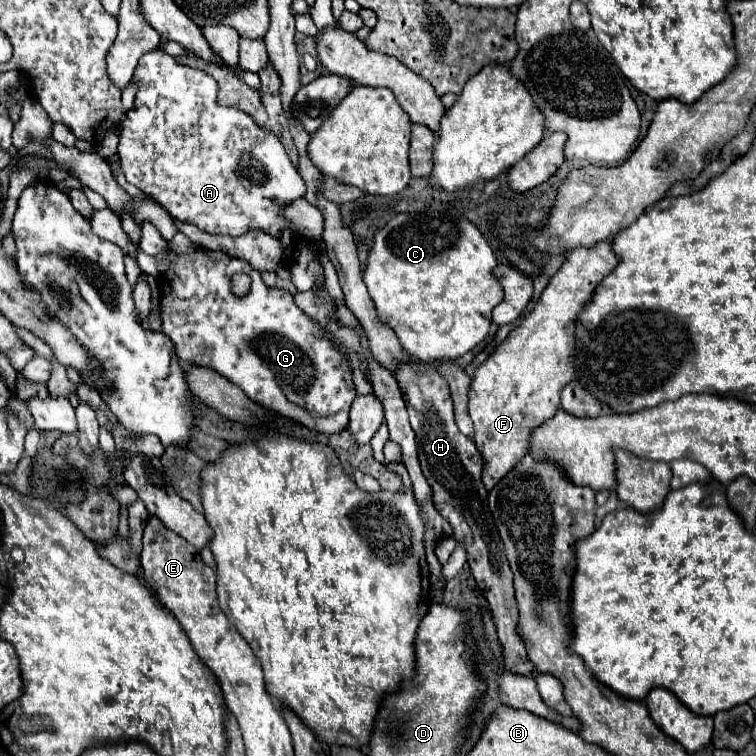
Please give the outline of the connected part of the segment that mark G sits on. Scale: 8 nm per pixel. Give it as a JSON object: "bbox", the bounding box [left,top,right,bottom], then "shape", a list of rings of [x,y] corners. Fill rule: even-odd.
{"bbox":[160,249,356,435],"shape":[[[198,249],[190,255],[178,255],[174,273],[170,273],[164,281],[164,293],[160,301],[162,333],[174,343],[180,361],[218,371],[222,377],[238,385],[252,401],[312,431],[332,435],[342,433],[348,427],[348,411],[356,397],[350,361],[326,337],[324,329],[302,309],[298,309],[292,293],[266,287],[260,279],[260,273],[246,261],[208,249]],[[238,271],[252,277],[252,289],[246,297],[236,297],[230,289],[230,279]]]}

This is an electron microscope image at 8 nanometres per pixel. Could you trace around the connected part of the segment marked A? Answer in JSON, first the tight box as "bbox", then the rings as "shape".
{"bbox":[118,49,324,291],"shape":[[[162,49],[146,53],[134,71],[134,77],[138,81],[138,89],[144,89],[144,95],[140,91],[140,95],[134,99],[134,107],[126,113],[118,143],[120,165],[128,183],[136,185],[140,191],[158,201],[172,217],[192,223],[206,233],[238,237],[252,229],[260,229],[272,237],[278,237],[284,247],[282,263],[288,267],[292,283],[298,287],[298,291],[310,291],[324,285],[324,269],[318,255],[308,245],[308,239],[296,235],[288,217],[284,215],[286,205],[304,197],[306,185],[290,163],[278,137],[260,129],[246,113],[234,107],[220,107],[216,103],[216,81],[204,71],[180,65]]]}

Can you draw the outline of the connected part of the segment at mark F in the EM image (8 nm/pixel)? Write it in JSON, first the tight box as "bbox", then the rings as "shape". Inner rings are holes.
{"bbox":[470,241,618,489],"shape":[[[602,241],[594,247],[574,247],[566,253],[564,265],[548,281],[534,309],[526,319],[510,331],[510,335],[496,347],[496,351],[476,369],[470,387],[470,417],[474,421],[474,441],[484,459],[482,481],[486,489],[492,489],[528,451],[530,433],[534,427],[542,425],[560,407],[560,389],[574,379],[574,329],[578,315],[584,305],[592,299],[598,283],[618,265],[618,255],[612,253],[612,241]]]}

